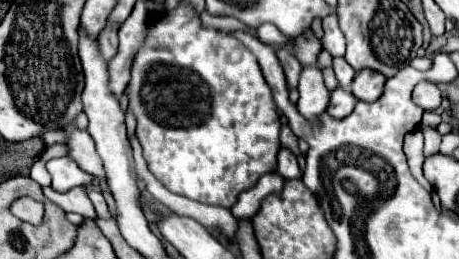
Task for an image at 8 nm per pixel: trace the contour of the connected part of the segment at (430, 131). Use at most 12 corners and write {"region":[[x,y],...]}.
{"region":[[421,126],[425,156],[439,152],[441,134],[433,126]]}

